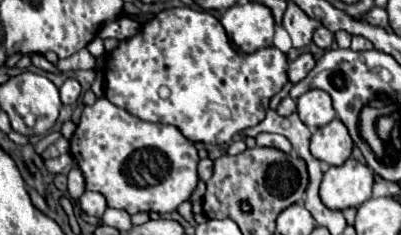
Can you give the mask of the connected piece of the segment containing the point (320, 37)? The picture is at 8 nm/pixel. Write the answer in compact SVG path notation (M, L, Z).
M321 26L321 28L317 28L315 30L315 36L313 36L313 42L319 46L319 48L329 48L331 46L331 42L335 40L335 34L329 30L329 28L325 28L325 26Z

